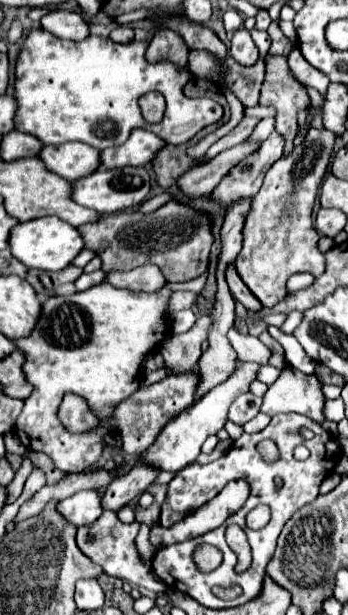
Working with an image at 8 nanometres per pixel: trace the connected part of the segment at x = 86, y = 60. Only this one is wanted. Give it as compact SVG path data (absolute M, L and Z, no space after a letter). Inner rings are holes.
M42 28L32 30L16 62L16 128L36 136L44 144L78 140L104 150L124 144L134 128L150 130L164 142L180 146L202 128L220 122L224 110L218 102L190 100L182 94L184 84L192 78L188 66L180 68L170 60L148 62L148 42L150 40L116 44L102 36L88 36L86 40L72 42L54 38ZM150 90L166 98L166 116L160 124L148 124L138 108L138 98Z

